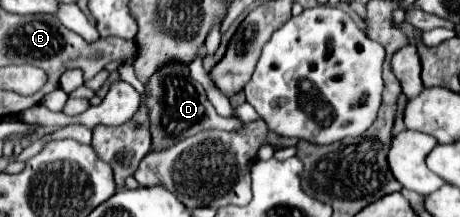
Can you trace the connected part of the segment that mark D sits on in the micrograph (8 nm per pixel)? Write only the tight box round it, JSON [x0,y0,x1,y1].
[143,62,245,150]

